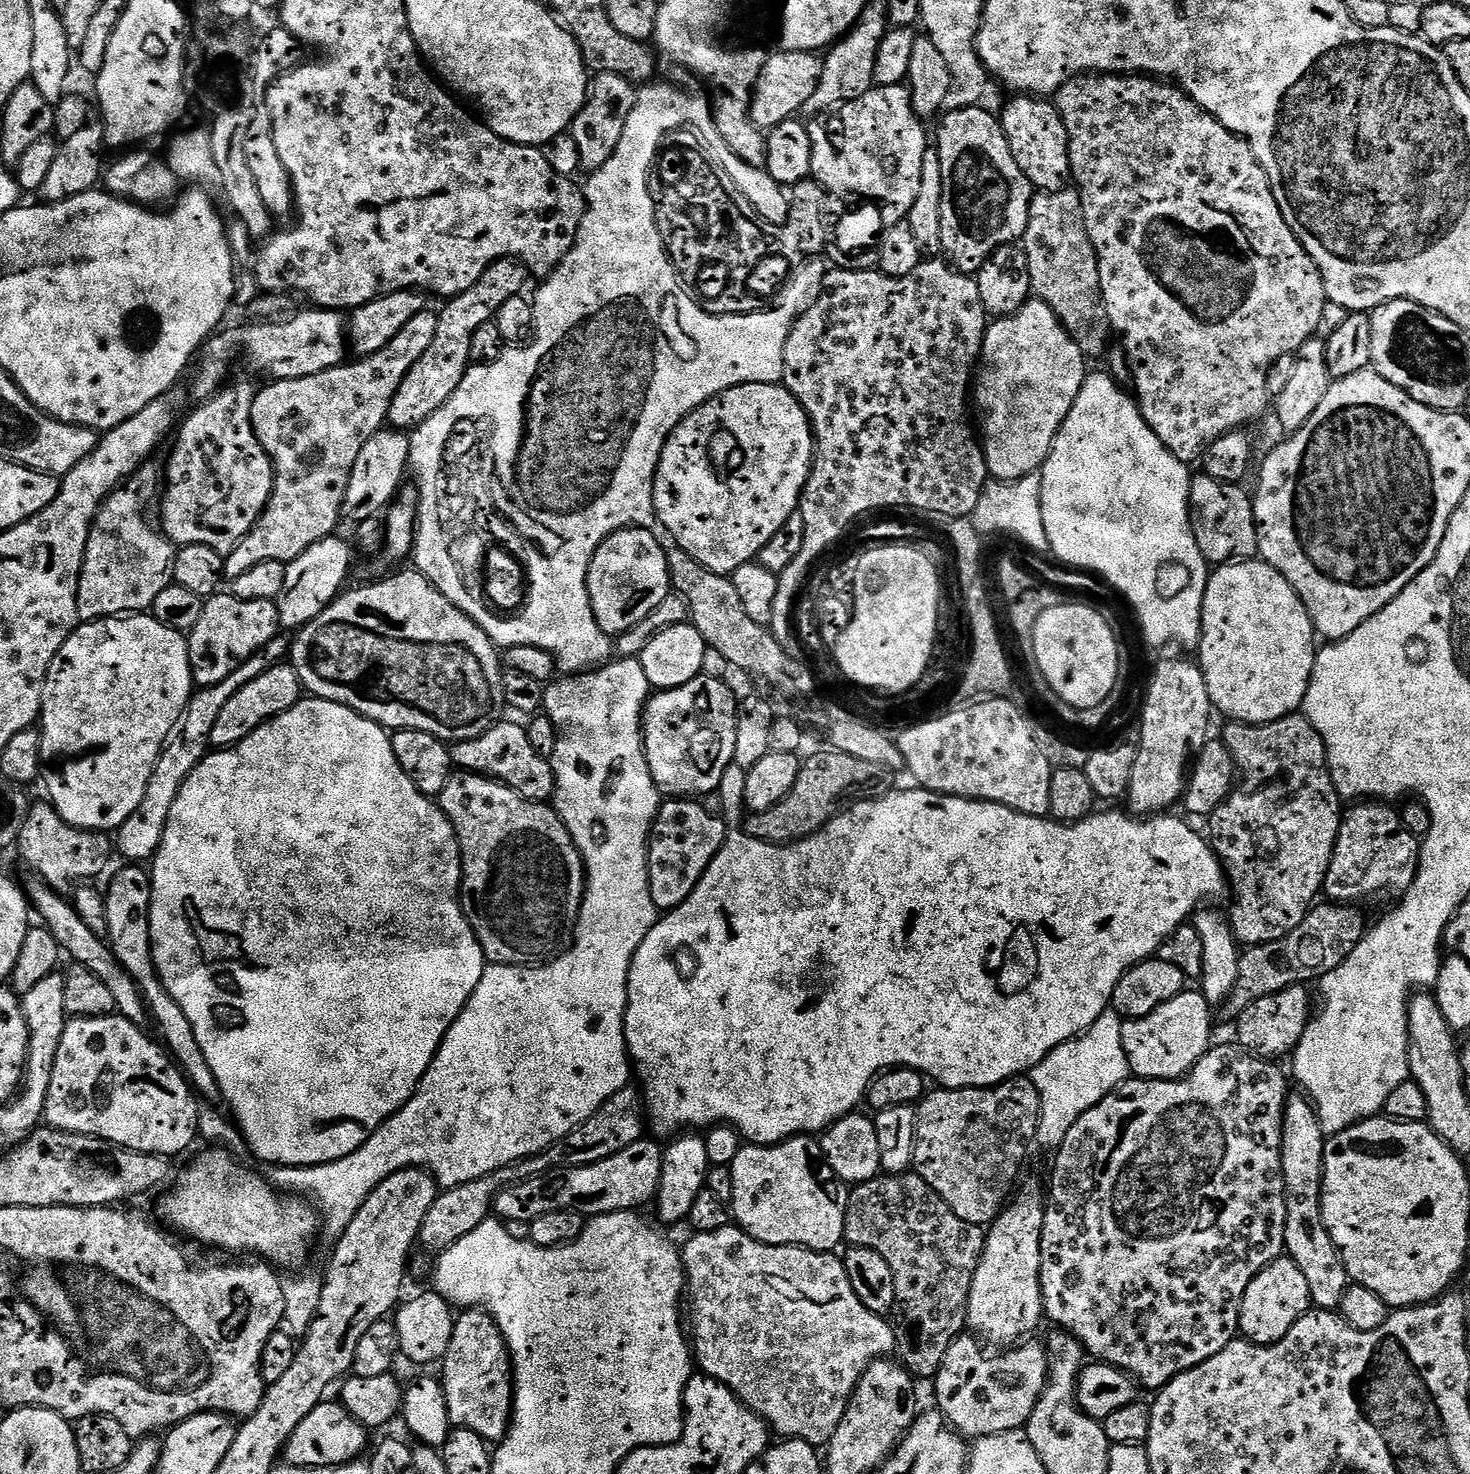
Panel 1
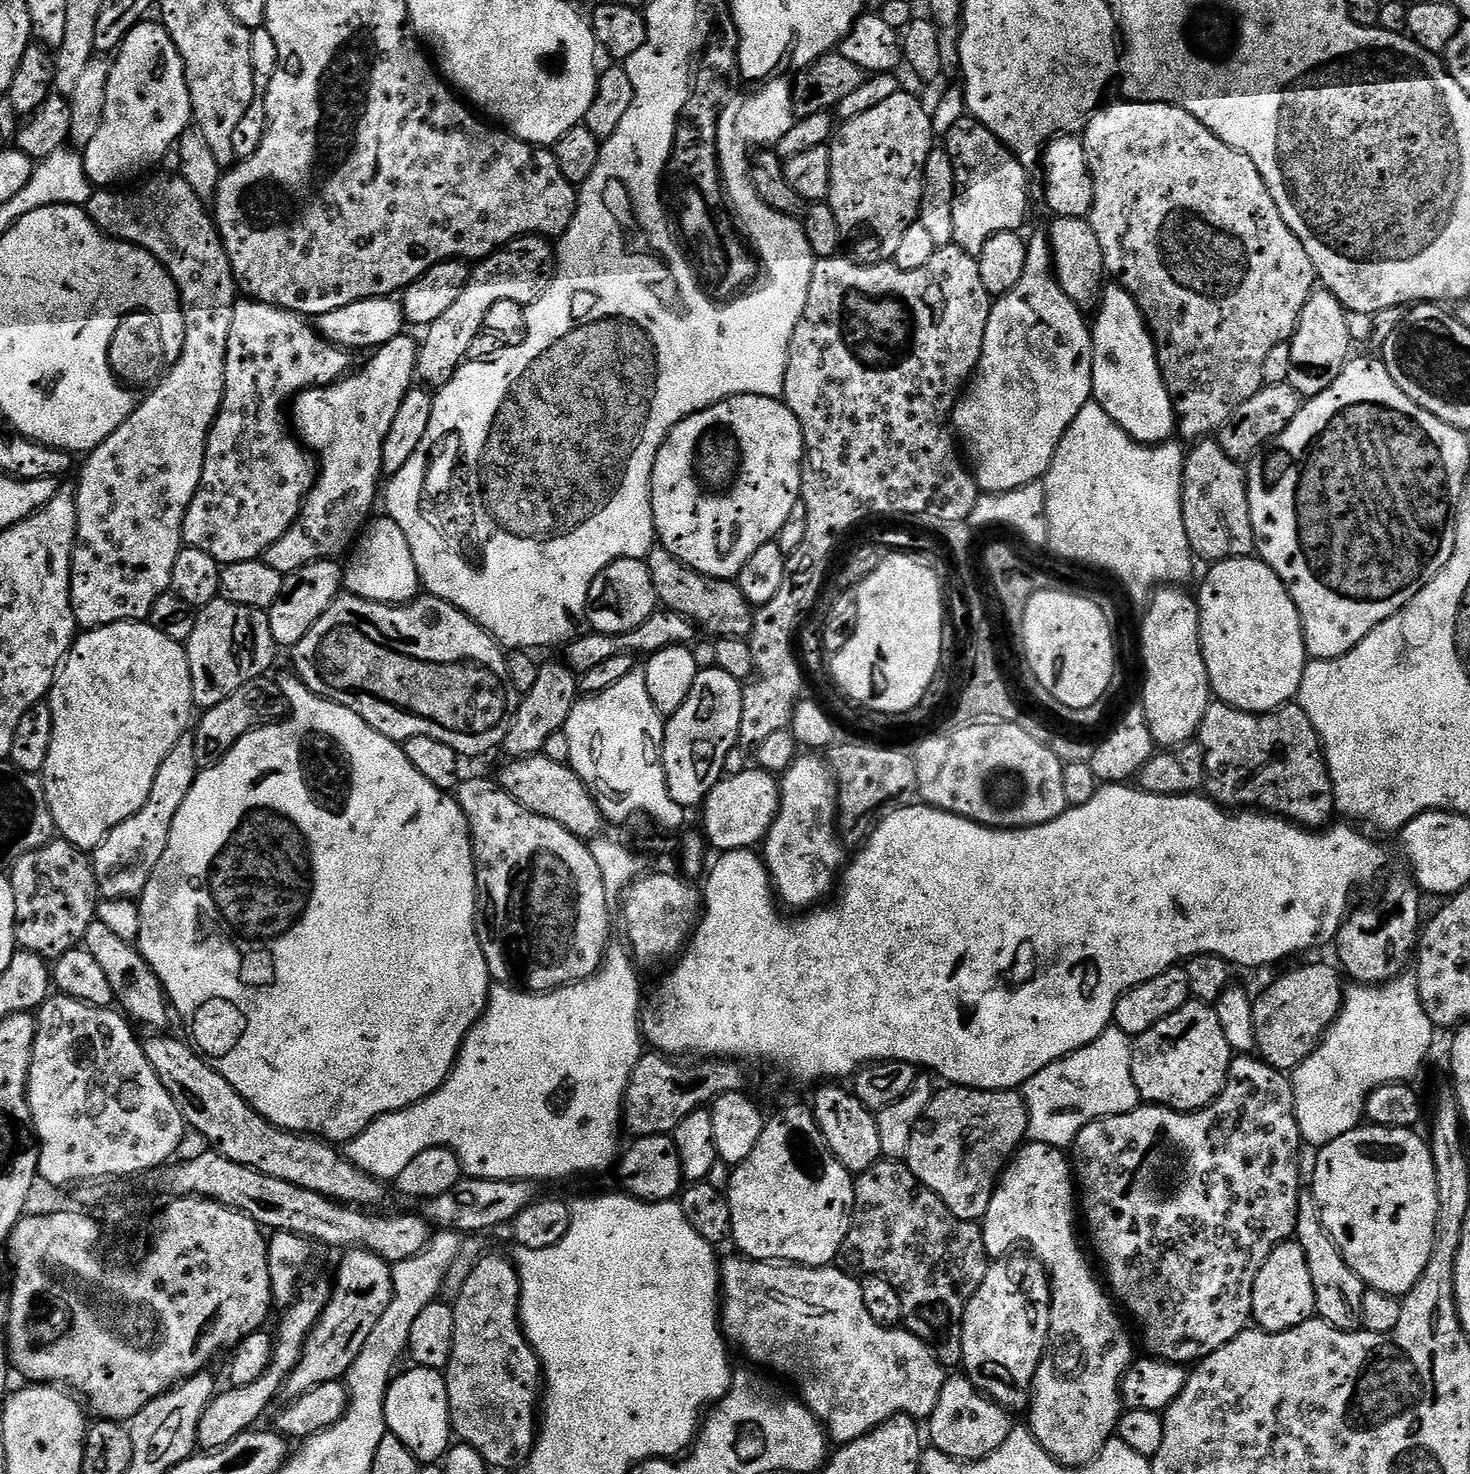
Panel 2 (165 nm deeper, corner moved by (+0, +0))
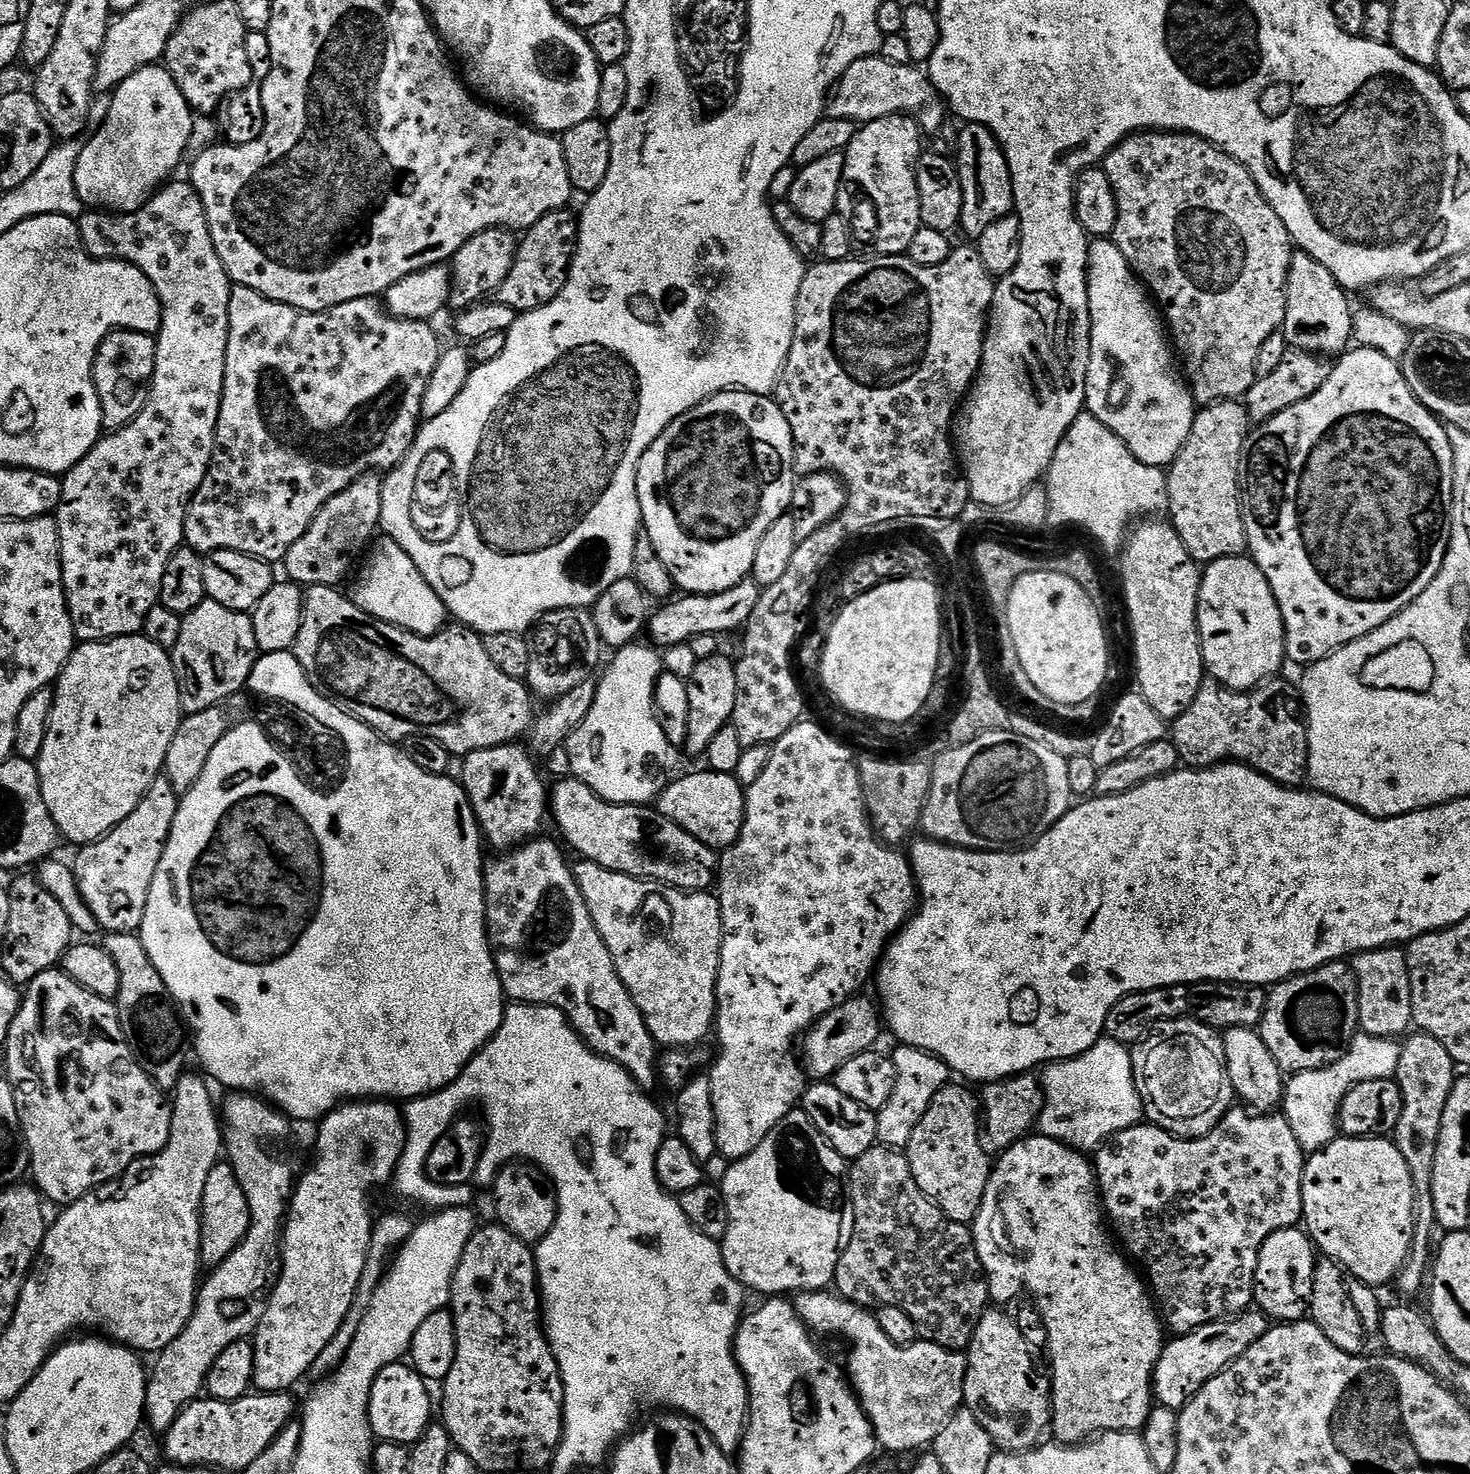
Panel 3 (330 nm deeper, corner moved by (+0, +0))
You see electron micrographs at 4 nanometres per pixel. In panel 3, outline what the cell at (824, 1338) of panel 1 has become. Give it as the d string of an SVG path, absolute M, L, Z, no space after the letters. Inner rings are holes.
M832 1290L818 1292L801 1292L795 1297L796 1312L804 1320L813 1333L837 1332L848 1339L848 1348L852 1357L846 1363L846 1375L851 1383L852 1391L864 1407L864 1413L870 1418L872 1429L876 1435L877 1445L888 1452L912 1452L915 1448L935 1445L938 1434L950 1422L955 1412L964 1404L964 1383L968 1369L968 1357L964 1352L952 1352L937 1344L917 1342L905 1348L890 1342L886 1334L882 1334L882 1326L878 1326L875 1315L859 1304L845 1300L843 1296Z

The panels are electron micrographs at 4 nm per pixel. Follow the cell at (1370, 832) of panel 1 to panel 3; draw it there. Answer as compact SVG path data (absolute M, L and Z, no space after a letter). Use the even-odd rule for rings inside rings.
M1389 946L1375 948L1369 952L1357 952L1351 957L1350 963L1358 986L1359 1031L1366 1036L1387 1040L1403 1037L1414 1019L1410 970L1405 949L1400 946Z

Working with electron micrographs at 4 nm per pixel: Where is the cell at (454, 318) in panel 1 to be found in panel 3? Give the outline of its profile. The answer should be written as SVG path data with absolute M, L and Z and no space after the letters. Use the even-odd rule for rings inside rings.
M561 210L546 214L533 228L527 229L519 237L516 247L514 266L506 274L506 282L494 294L495 303L510 306L516 313L538 310L554 298L566 286L572 269L572 260L576 257L576 243L580 222L575 211Z

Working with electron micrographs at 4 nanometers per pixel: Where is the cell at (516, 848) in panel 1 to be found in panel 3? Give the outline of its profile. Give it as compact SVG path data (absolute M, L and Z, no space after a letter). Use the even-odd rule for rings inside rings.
M533 838L527 844L521 844L519 848L509 851L507 854L497 855L496 861L489 863L484 870L484 903L488 906L488 939L491 943L493 953L496 958L496 972L500 976L500 981L504 987L504 995L509 1001L522 1004L548 1004L552 1008L557 1008L564 1012L564 1017L572 1025L572 1029L584 1039L584 1043L597 1052L599 1056L606 1057L607 1060L613 1060L618 1066L622 1066L632 1075L634 1082L640 1085L641 1089L652 1090L655 1084L658 1084L658 1045L656 1040L650 1034L646 1026L644 1016L638 1010L634 998L626 990L622 978L618 978L614 958L610 958L610 950L606 950L606 942L602 942L602 934L594 926L590 918L590 910L586 906L586 898L582 898L582 890L576 881L576 873L573 865L568 864L564 857L565 849L559 843L555 844L552 840L540 840Z

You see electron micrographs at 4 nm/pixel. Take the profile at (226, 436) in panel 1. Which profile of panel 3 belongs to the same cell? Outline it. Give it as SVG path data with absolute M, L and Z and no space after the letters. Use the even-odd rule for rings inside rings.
M233 287L230 294L224 393L218 414L216 445L206 478L202 478L202 486L198 486L188 507L184 544L201 554L225 548L256 556L273 566L279 565L286 558L290 546L294 546L294 542L298 542L298 538L310 530L310 522L314 522L318 510L322 510L322 506L326 506L334 494L342 494L342 490L346 490L346 486L353 484L358 477L380 470L376 468L391 470L398 467L415 442L416 433L420 431L422 400L426 386L430 386L430 374L434 374L434 366L438 366L442 351L442 343L432 327L431 323L423 320L399 320L397 316L389 314L379 299L371 296L358 298L354 302L342 302L342 306L334 306L325 312L302 312L299 308L274 302L249 288Z

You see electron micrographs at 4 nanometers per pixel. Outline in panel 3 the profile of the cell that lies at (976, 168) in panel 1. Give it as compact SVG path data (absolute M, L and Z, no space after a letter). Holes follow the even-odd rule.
M965 123L960 132L960 181L962 182L962 218L960 228L966 235L979 238L998 218L1013 215L1010 166L995 134L984 124Z

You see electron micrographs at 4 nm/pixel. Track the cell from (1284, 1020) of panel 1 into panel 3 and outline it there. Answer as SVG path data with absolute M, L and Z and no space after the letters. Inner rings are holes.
M1336 960L1271 985L1258 1031L1281 1072L1309 1072L1338 1062L1358 1035L1358 986L1351 963Z

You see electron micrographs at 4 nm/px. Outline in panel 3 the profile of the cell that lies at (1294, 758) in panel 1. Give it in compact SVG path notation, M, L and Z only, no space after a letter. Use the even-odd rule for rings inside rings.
M1273 678L1247 692L1234 692L1217 680L1205 679L1194 702L1170 724L1170 739L1181 761L1190 768L1213 768L1215 764L1232 761L1247 764L1285 786L1303 785L1308 775L1308 726L1300 717L1302 697L1295 683L1287 684L1280 679Z

